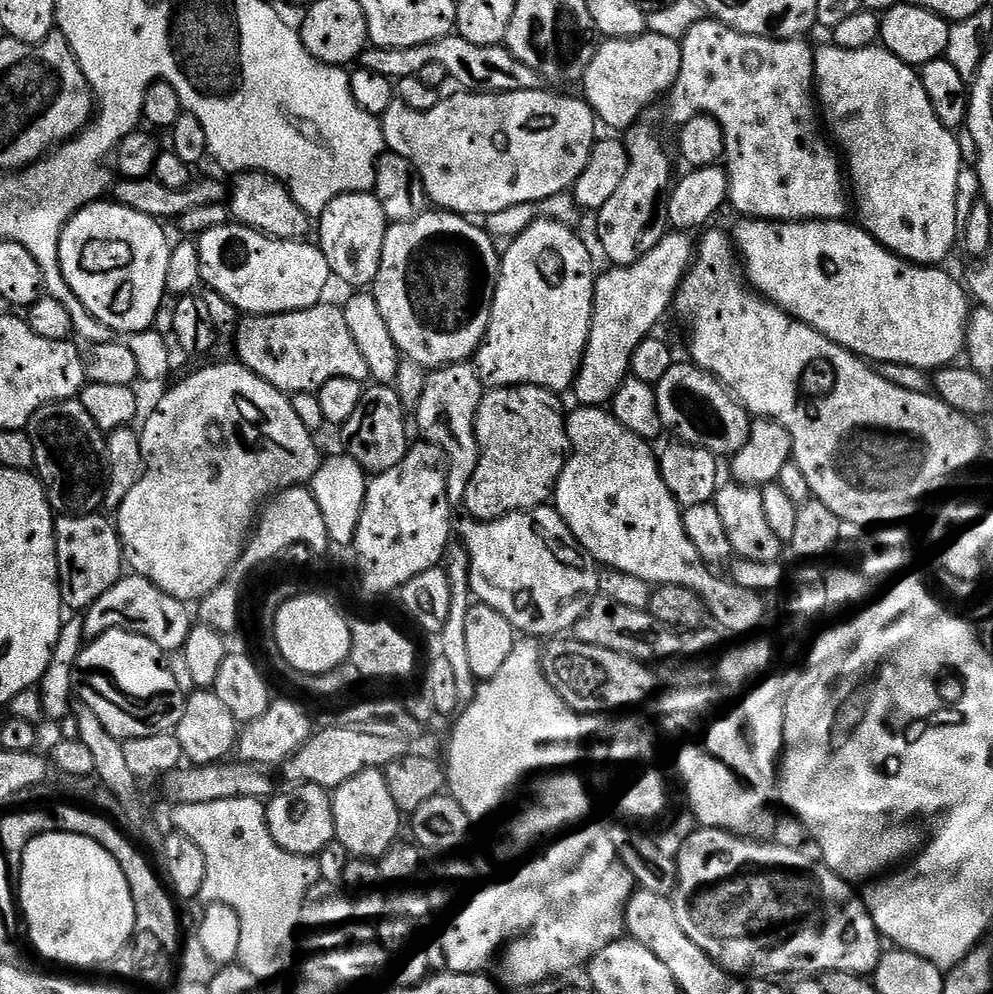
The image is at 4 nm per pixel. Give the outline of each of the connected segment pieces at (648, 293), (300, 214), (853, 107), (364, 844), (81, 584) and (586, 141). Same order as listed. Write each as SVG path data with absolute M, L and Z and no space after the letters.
M665 231L654 250L642 254L638 262L625 268L609 267L596 277L592 325L584 357L576 371L575 403L580 406L604 406L611 401L622 381L629 379L632 355L647 336L657 331L656 323L673 307L676 292L694 259L694 240L687 231Z
M241 172L230 184L230 195L226 203L230 209L230 216L237 224L244 224L256 232L265 232L273 240L304 240L307 232L313 231L313 221L294 202L288 193L288 187L281 180L268 176L265 172Z
M873 46L862 50L827 47L815 53L814 88L823 119L826 124L828 119L838 148L840 143L839 151L846 161L850 188L856 191L859 223L895 256L913 264L939 265L944 262L940 260L947 258L948 251L958 244L956 195L960 192L962 157L957 133L938 122L938 114L934 114L930 98L926 98L917 69L899 60L887 47Z
M371 768L362 770L362 774L354 774L354 778L342 782L342 786L331 789L330 795L335 839L346 846L349 857L365 856L368 860L376 860L396 843L401 835L402 814L398 806L394 806L394 798L390 798L390 790L386 787L386 778L381 769Z
M104 514L91 516L61 516L55 517L54 542L56 543L56 565L58 566L58 578L60 579L60 603L65 609L73 608L73 613L83 613L91 604L98 602L110 586L114 586L121 580L126 572L124 559L124 547L120 545L120 532L115 523L108 520Z
M467 90L457 91L457 96L442 98L433 108L423 112L414 110L406 106L400 100L393 100L390 110L382 117L382 127L384 129L384 142L387 151L396 152L402 158L406 158L418 170L418 174L424 183L424 189L429 201L437 209L445 212L455 212L458 216L469 218L486 218L490 214L498 214L498 210L510 210L523 204L537 204L543 200L548 200L552 196L559 196L567 193L575 185L577 178L586 170L586 162L592 153L592 147L596 145L598 133L596 133L596 123L598 117L593 112L588 101L583 98L575 100L572 96L559 96L556 92L544 92L537 90L534 92L469 92Z

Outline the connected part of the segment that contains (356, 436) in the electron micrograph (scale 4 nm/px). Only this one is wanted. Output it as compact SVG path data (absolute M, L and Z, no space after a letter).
M373 383L371 387L364 388L354 414L350 414L348 421L342 425L342 432L344 432L343 451L350 458L354 458L354 462L358 462L358 466L362 466L365 473L375 474L394 470L394 466L402 462L410 447L410 439L408 440L410 424L409 421L408 424L404 421L406 409L395 387L378 383Z

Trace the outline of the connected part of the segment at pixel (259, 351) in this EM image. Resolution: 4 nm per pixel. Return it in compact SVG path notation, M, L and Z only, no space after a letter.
M321 302L313 308L279 312L273 316L245 315L234 333L235 359L285 394L317 393L322 385L330 382L330 378L367 381L368 367L350 335L343 311L328 303Z

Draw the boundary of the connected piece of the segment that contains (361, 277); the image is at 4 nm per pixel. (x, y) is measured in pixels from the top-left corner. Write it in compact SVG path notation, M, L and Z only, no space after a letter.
M347 192L334 198L334 202L330 202L330 206L326 206L318 218L318 246L332 267L333 277L349 284L352 290L364 290L375 285L378 270L382 266L382 246L386 242L389 227L390 222L372 192Z

